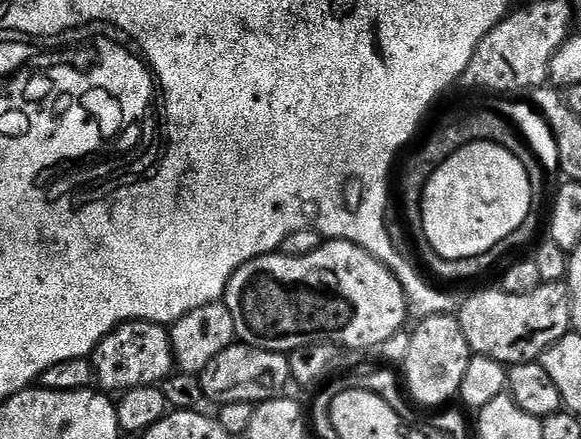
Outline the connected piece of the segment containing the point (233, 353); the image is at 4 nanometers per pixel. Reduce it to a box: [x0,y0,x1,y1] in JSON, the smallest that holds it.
[198,344,292,407]

